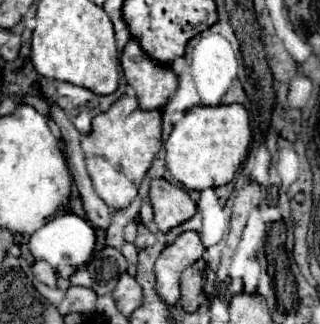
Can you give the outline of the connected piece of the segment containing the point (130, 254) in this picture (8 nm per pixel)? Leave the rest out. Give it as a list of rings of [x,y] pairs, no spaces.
[[[124,243],[122,255],[124,255],[126,261],[128,261],[128,273],[134,275],[134,273],[136,273],[136,265],[138,265],[138,249],[134,247],[134,243]]]

